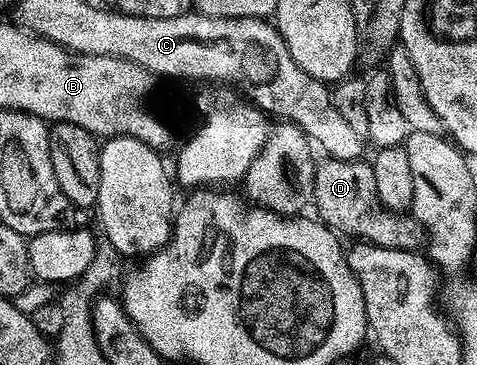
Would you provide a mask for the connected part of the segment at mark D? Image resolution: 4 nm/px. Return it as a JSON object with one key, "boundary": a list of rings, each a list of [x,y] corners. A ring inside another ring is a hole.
{"boundary":[[[323,158],[316,166],[315,171],[315,193],[313,195],[313,206],[314,209],[316,207],[318,213],[316,213],[319,222],[323,223],[327,227],[331,227],[332,230],[338,232],[339,234],[346,234],[350,235],[352,239],[357,239],[360,241],[365,241],[372,244],[382,245],[384,248],[392,248],[392,249],[402,249],[403,251],[414,251],[419,250],[425,246],[427,242],[427,231],[424,226],[420,222],[418,222],[415,218],[408,213],[397,213],[390,210],[386,210],[386,208],[382,205],[381,201],[378,198],[378,189],[375,188],[375,180],[374,180],[374,173],[372,166],[369,162],[365,160],[352,160],[342,161],[341,159],[330,159],[330,158]]]}

